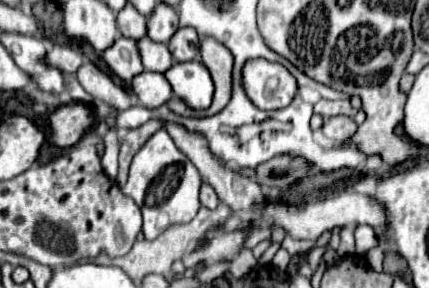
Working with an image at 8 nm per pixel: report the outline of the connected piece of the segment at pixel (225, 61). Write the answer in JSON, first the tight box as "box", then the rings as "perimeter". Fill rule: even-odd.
{"box":[167,36,233,118],"perimeter":[[[207,36],[199,44],[199,56],[201,56],[201,62],[207,66],[207,70],[209,70],[209,74],[213,78],[213,84],[215,84],[213,102],[211,102],[211,106],[207,110],[191,110],[185,102],[179,102],[179,98],[173,96],[167,102],[167,106],[175,114],[197,116],[197,118],[213,116],[221,108],[225,108],[229,98],[231,98],[231,70],[233,70],[233,56],[231,56],[231,52],[221,42],[217,42],[215,38]]]}

